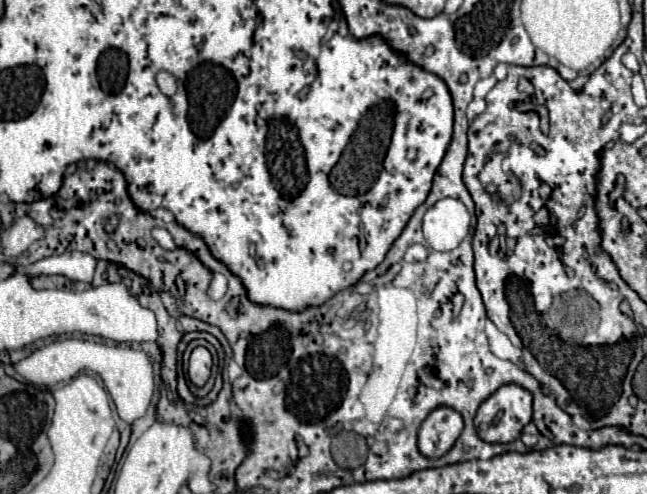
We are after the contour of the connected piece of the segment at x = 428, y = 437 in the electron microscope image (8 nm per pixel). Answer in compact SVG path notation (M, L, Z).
M441 405L433 409L419 427L419 451L437 459L445 455L463 431L463 417L453 407Z

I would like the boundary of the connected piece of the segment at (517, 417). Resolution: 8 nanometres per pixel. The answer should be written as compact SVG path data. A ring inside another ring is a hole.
M507 383L489 395L475 415L475 429L487 443L515 441L531 421L533 395L517 383Z

